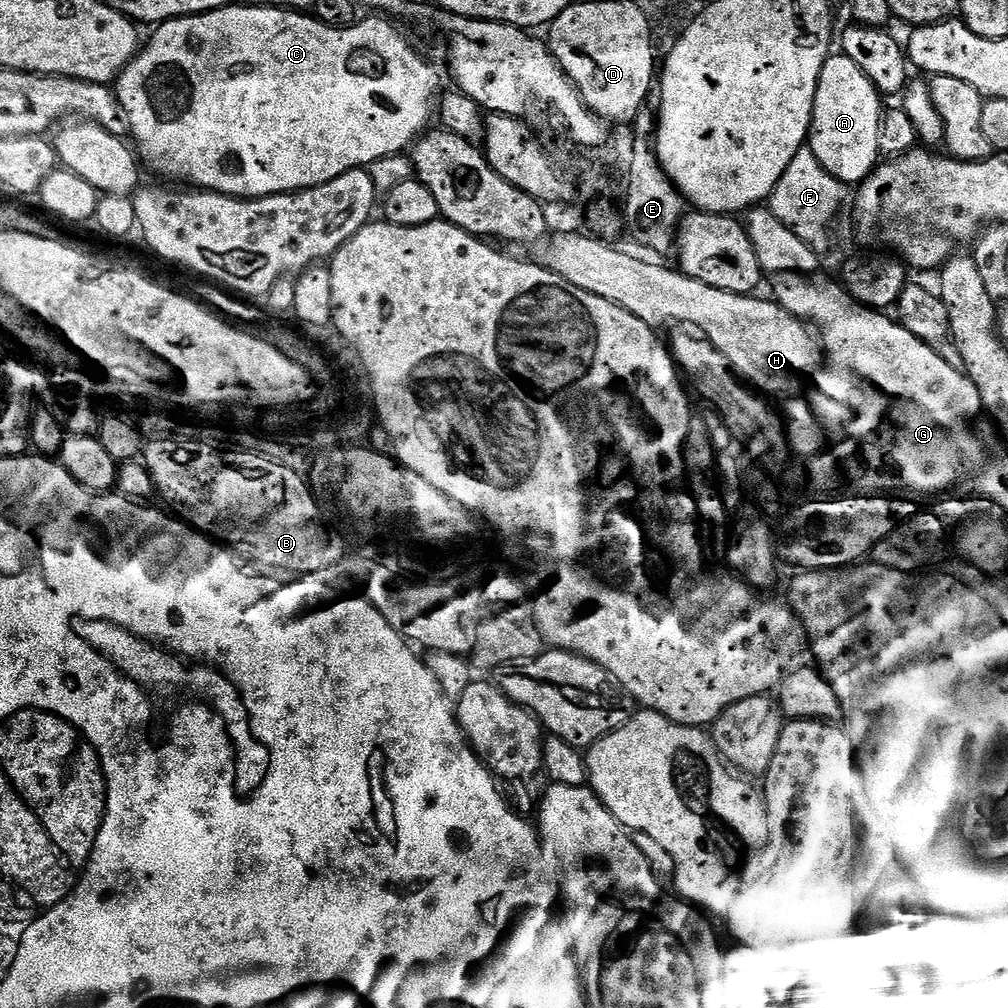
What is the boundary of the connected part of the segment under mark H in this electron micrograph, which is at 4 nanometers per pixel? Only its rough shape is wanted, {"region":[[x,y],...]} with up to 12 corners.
{"region":[[554,232],[543,267],[654,329],[695,330],[753,389],[821,367],[775,300]]}

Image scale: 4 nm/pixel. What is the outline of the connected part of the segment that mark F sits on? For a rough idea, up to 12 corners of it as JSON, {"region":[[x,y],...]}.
{"region":[[805,146],[768,207],[822,256],[849,185]]}

